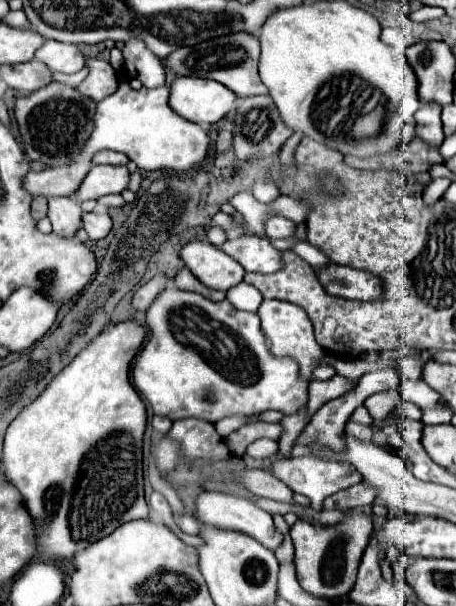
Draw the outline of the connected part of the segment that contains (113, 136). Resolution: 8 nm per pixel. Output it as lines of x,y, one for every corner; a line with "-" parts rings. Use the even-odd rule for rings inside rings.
121,82
119,88
97,104
93,116
93,134
85,142
81,156
91,160
93,154
101,150
117,150
127,154
139,170
189,170
195,164
201,164
209,150
207,130
199,124
193,124
179,114
175,114
169,104
169,86
161,88
141,88
133,90
129,82

